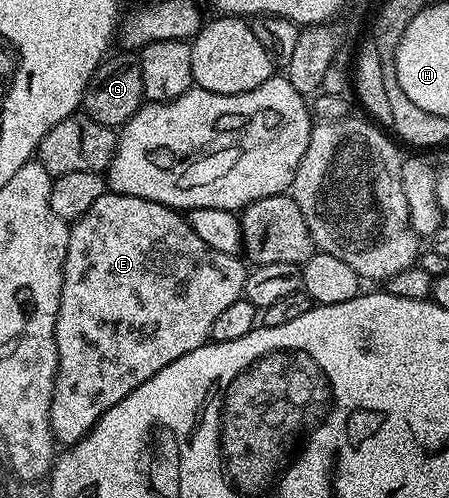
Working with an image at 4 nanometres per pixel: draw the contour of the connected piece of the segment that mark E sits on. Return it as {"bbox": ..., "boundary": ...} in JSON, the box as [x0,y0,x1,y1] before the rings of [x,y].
{"bbox":[50,193,247,448],"boundary":[[[113,193],[101,195],[92,204],[92,209],[88,209],[88,213],[73,220],[68,237],[68,253],[64,257],[62,292],[60,293],[60,305],[54,330],[54,340],[58,350],[58,372],[54,378],[54,392],[50,406],[50,428],[55,440],[63,448],[79,443],[93,429],[98,418],[109,407],[116,405],[116,401],[128,397],[128,393],[132,393],[132,389],[144,385],[144,381],[148,381],[148,377],[160,373],[160,369],[164,369],[164,365],[172,365],[172,361],[176,361],[176,357],[184,357],[184,353],[192,353],[192,349],[203,347],[210,339],[212,324],[216,322],[217,315],[227,305],[232,305],[232,301],[243,298],[247,272],[247,264],[238,255],[220,253],[220,249],[212,249],[212,245],[204,245],[204,241],[200,241],[200,237],[196,237],[196,233],[190,227],[189,218],[183,212],[175,211],[173,207],[160,205],[156,201],[148,201],[144,197]]]}

